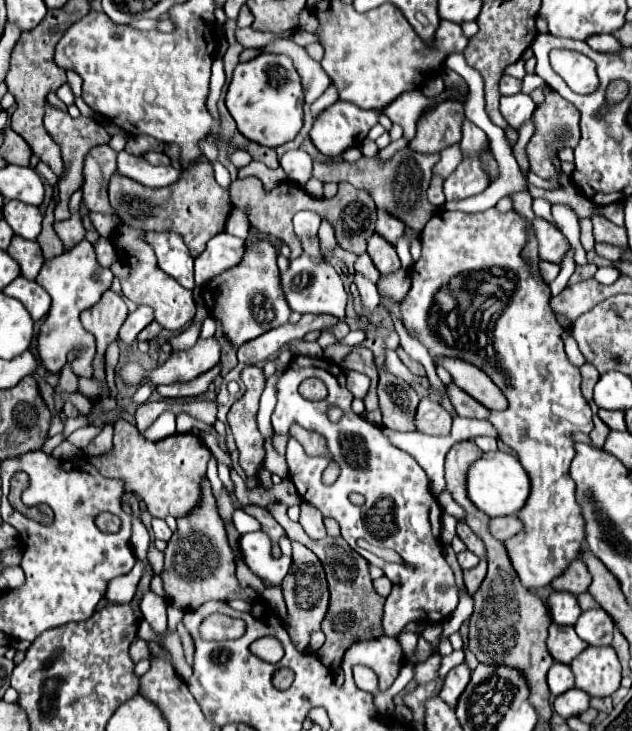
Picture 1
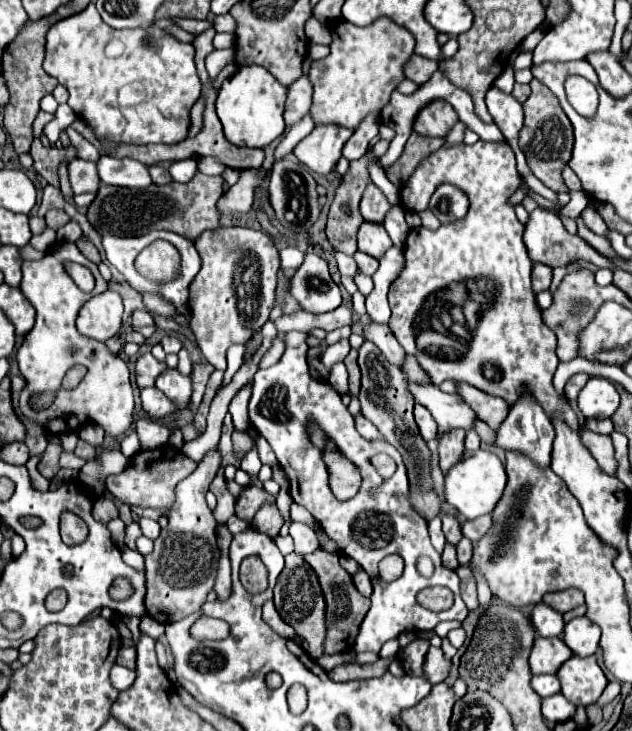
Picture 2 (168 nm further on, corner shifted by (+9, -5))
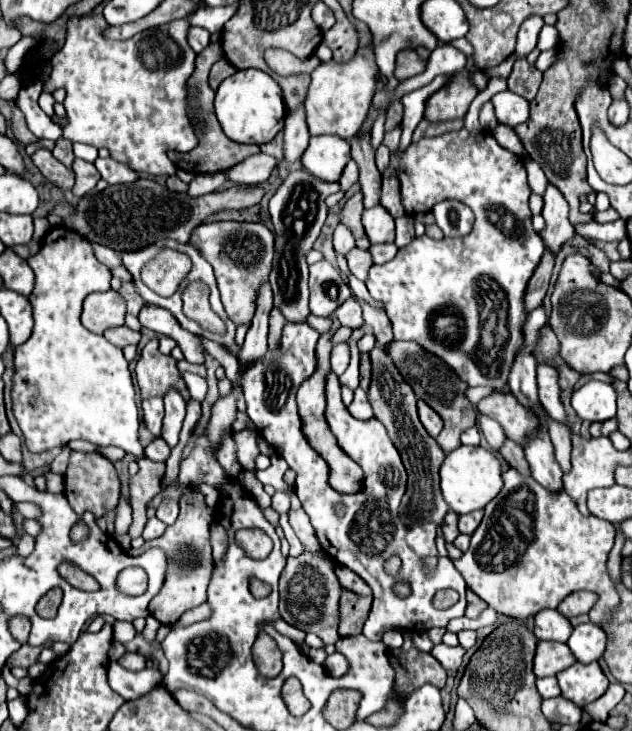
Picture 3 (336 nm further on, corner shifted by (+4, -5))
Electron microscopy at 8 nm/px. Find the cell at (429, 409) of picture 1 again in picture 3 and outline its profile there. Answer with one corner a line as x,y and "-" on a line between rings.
421,400
417,402
417,408
419,408
419,418
421,418
425,430
427,430
433,438
437,438
437,434
443,430
443,420
441,420
441,416
439,416
433,408
429,408
425,402
421,402

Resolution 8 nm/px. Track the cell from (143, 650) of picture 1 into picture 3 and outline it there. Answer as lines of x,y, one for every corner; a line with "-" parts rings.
125,652
119,660
119,664
127,670
143,670
145,668
145,658
137,652

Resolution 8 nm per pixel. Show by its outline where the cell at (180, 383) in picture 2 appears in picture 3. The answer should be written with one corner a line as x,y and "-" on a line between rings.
169,388
169,392
165,394
165,418
163,418
161,438
171,448
175,448
175,444
179,442
181,424
185,420
185,406
187,406
187,400
183,398
183,394
177,388

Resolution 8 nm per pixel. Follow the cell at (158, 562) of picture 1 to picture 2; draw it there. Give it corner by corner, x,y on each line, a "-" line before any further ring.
132,522
132,524
128,524
126,526
126,546
128,548
132,548
132,550
136,550
136,538
138,536
142,536
142,530
140,530
140,524
138,522

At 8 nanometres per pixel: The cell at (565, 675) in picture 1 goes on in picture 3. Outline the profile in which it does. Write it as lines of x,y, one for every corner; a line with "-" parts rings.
549,676
549,678
539,678
537,680
537,690
543,698
555,698
561,694
561,688
557,686
557,678

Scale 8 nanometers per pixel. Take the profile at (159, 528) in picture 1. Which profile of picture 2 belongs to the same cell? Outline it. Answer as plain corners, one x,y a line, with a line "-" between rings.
140,518
140,526
142,526
142,532
144,536
148,536
150,540
156,540
158,534
160,534
160,524
156,520
150,520
150,518

